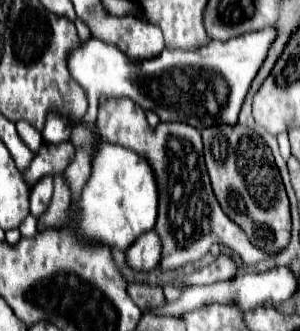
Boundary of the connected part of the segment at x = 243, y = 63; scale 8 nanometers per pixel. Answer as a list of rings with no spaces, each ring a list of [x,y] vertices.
[[[266,27],[256,33],[244,33],[228,41],[210,41],[210,45],[194,51],[168,51],[164,49],[160,57],[134,63],[114,45],[108,45],[96,37],[90,37],[78,47],[78,53],[72,53],[72,77],[86,89],[88,109],[82,122],[85,125],[95,123],[99,108],[100,95],[106,97],[128,97],[146,111],[154,111],[162,121],[180,121],[196,129],[206,129],[212,125],[236,125],[242,101],[250,89],[252,79],[262,67],[274,39],[278,35],[276,27]]]

